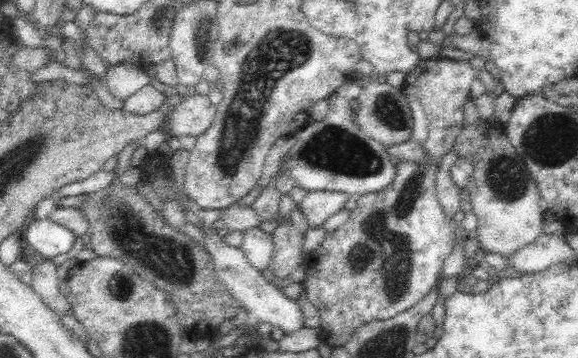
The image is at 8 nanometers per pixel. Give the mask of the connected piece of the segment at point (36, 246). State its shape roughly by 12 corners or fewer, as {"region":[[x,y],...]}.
{"region":[[36,218],[24,225],[26,250],[49,260],[78,238],[67,227]]}

